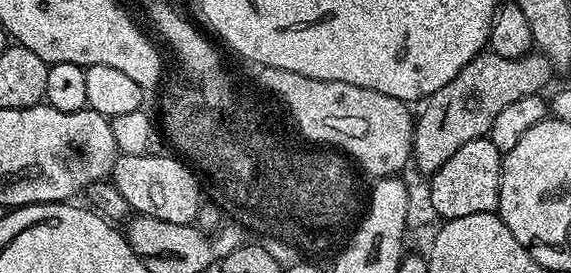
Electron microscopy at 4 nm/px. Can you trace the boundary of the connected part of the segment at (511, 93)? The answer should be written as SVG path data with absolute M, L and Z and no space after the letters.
M486 50L474 57L448 86L440 86L425 101L426 109L417 113L414 121L413 167L425 174L433 174L464 146L473 140L481 140L496 122L500 110L525 96L539 95L542 87L552 77L550 59L541 54L527 54L520 58L500 58Z

